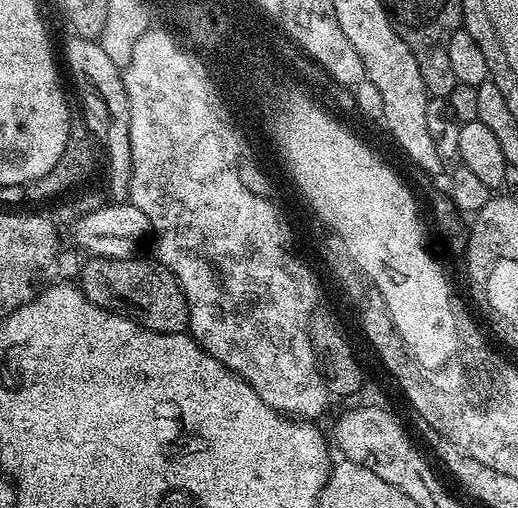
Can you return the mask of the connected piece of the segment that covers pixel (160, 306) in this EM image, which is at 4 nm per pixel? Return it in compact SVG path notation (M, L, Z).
M133 256L131 258L89 257L87 259L88 263L80 270L78 285L95 306L107 307L109 305L108 294L114 301L124 302L125 307L123 306L123 309L148 330L162 332L163 334L185 333L188 329L188 305L186 304L186 298L180 285L176 283L176 277L155 261L149 260L149 262L147 262L146 259L140 257L141 256Z

